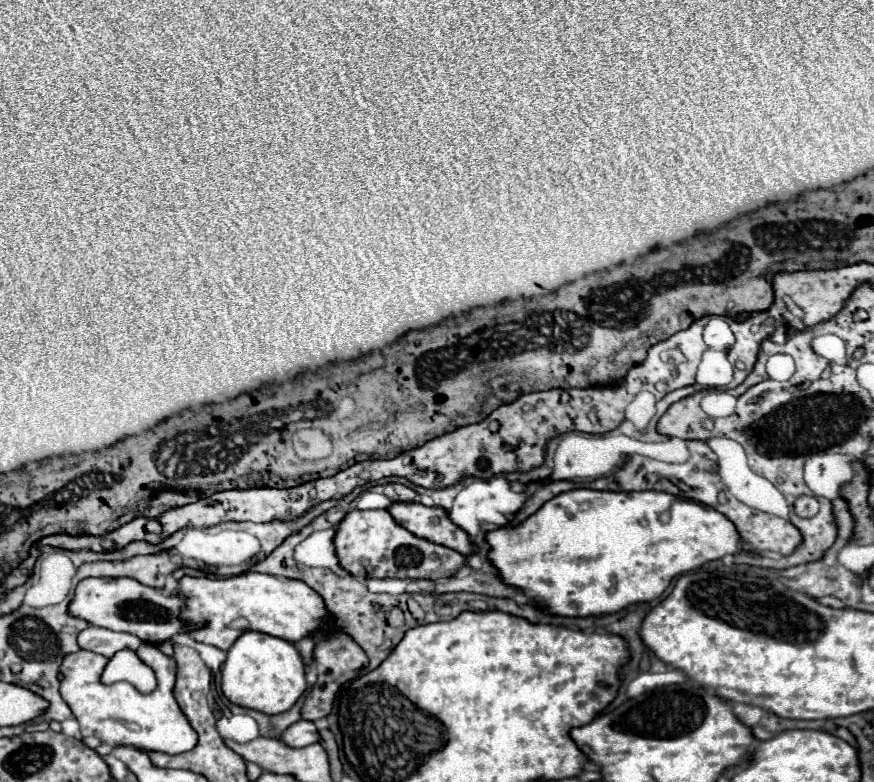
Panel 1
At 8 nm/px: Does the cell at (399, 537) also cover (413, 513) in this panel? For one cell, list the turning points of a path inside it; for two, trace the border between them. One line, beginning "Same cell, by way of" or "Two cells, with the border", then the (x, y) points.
Two cells, with the border (386, 509), (402, 528), (406, 528), (414, 536), (456, 550), (456, 552), (466, 557)

